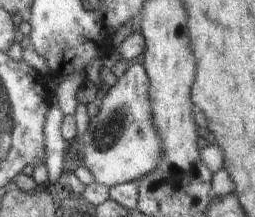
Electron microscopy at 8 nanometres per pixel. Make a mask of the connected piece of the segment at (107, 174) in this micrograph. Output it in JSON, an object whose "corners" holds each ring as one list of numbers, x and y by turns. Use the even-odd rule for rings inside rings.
{"corners":[[141,61,130,63,114,87,102,89,99,112,90,119,88,130,80,139,82,165,88,168,98,184,107,187,139,181,164,160,164,148,154,124,149,74]]}

